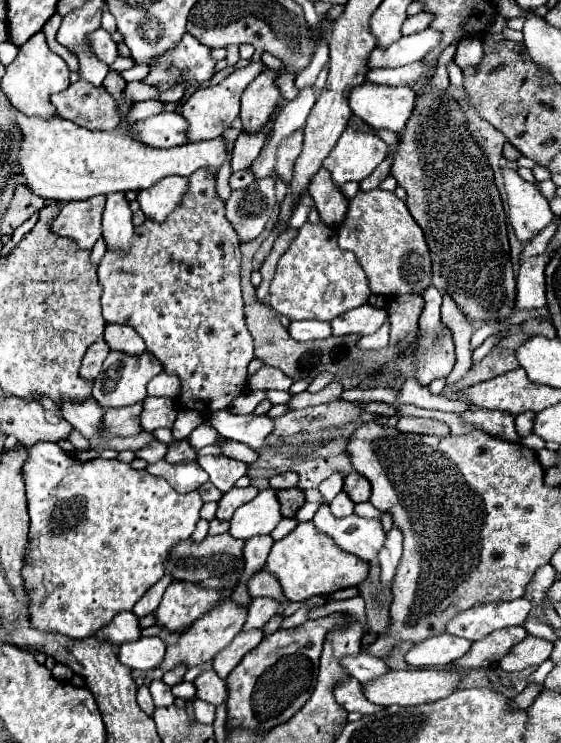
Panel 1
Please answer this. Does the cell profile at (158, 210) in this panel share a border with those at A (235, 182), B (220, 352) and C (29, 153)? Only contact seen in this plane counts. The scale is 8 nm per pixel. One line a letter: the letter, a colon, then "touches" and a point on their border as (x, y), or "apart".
A: apart
B: touches (173, 209)
C: touches (161, 179)

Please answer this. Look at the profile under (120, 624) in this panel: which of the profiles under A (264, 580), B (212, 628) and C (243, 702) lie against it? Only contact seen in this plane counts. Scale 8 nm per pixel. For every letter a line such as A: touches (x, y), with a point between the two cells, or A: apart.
A: apart
B: apart
C: apart

